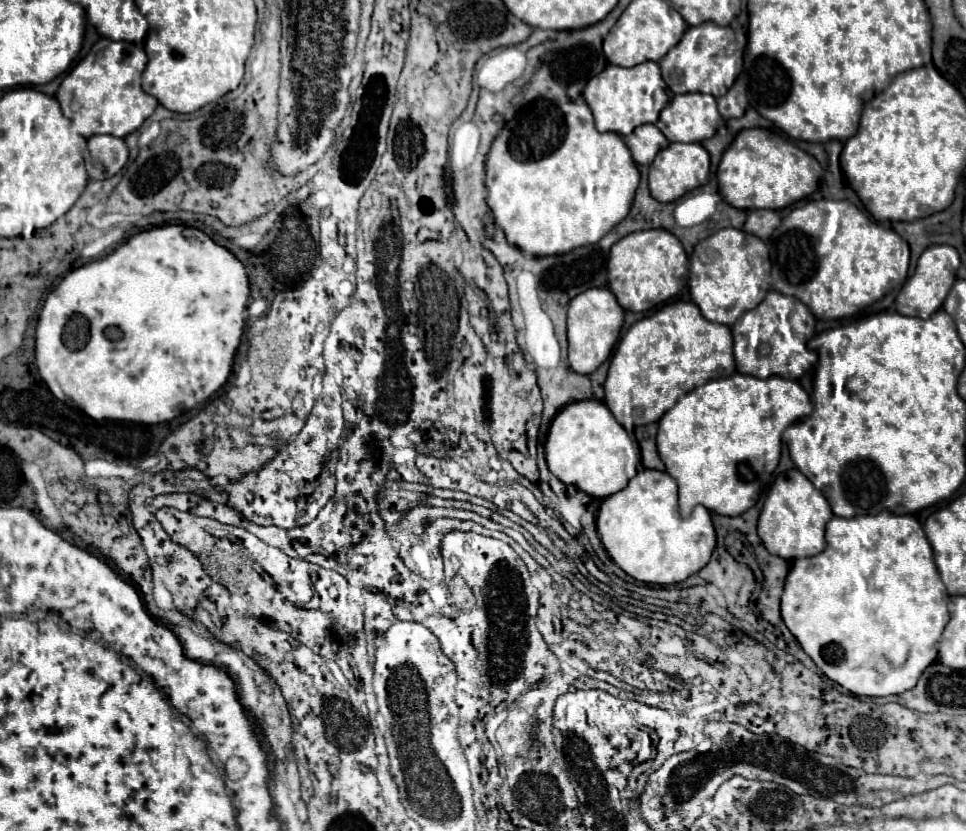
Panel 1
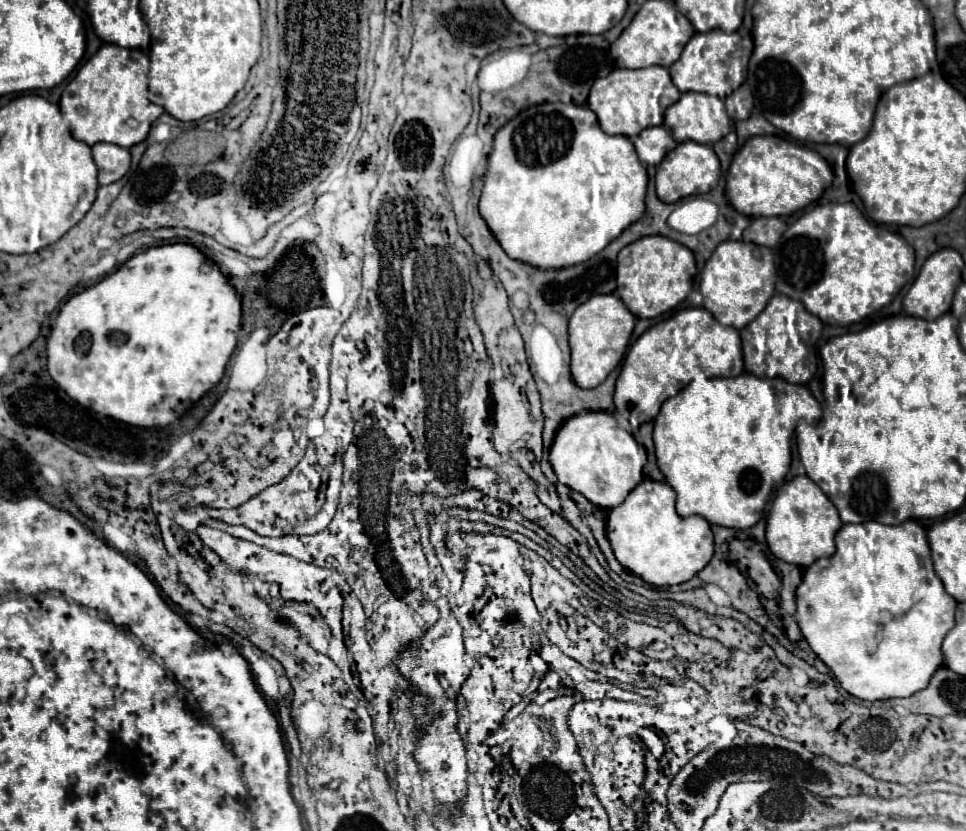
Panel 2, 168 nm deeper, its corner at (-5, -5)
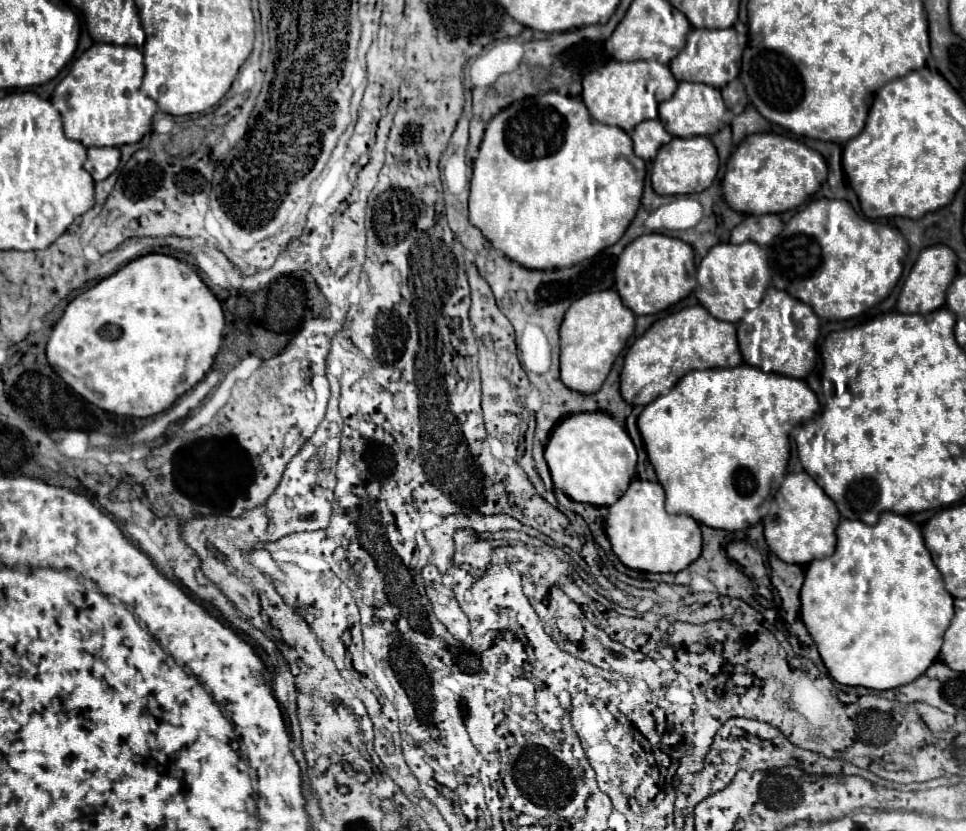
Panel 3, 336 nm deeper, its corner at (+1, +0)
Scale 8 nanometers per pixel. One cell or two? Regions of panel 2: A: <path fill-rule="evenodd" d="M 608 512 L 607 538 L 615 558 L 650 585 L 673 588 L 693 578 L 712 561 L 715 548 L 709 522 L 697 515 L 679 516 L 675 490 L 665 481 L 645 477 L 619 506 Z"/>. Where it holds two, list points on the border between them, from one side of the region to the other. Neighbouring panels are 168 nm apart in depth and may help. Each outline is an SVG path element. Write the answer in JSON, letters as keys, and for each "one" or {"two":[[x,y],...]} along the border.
{"A":"one"}

